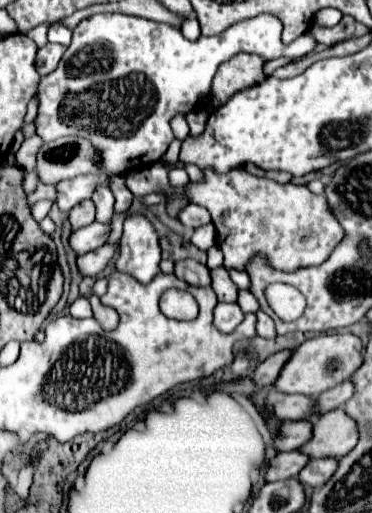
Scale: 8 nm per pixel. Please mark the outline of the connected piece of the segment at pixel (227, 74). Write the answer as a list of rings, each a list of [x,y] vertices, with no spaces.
[[[241,53],[233,59],[229,59],[227,63],[223,63],[213,79],[213,87],[211,87],[211,101],[209,101],[209,109],[219,107],[221,103],[225,103],[233,93],[247,89],[251,85],[261,83],[261,79],[265,77],[261,67],[263,67],[263,59],[257,55],[247,55]]]

